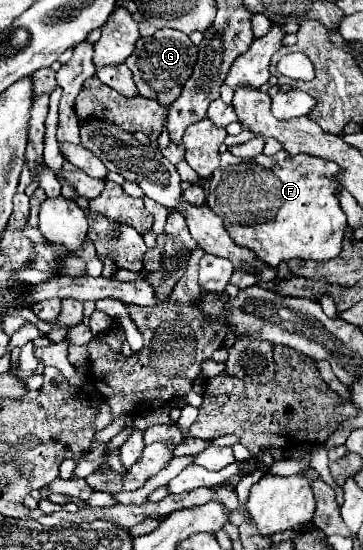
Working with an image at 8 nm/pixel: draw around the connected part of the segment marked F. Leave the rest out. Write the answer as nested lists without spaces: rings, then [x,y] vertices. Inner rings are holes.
[[[284,150],[276,152],[274,156],[258,154],[254,160],[242,160],[230,152],[224,152],[220,156],[220,168],[208,182],[208,196],[204,206],[208,206],[216,216],[222,216],[224,228],[238,246],[250,248],[262,262],[272,268],[290,258],[330,260],[340,254],[346,228],[346,216],[336,198],[340,186],[334,180],[334,172],[338,172],[334,162],[314,156],[288,156]]]

